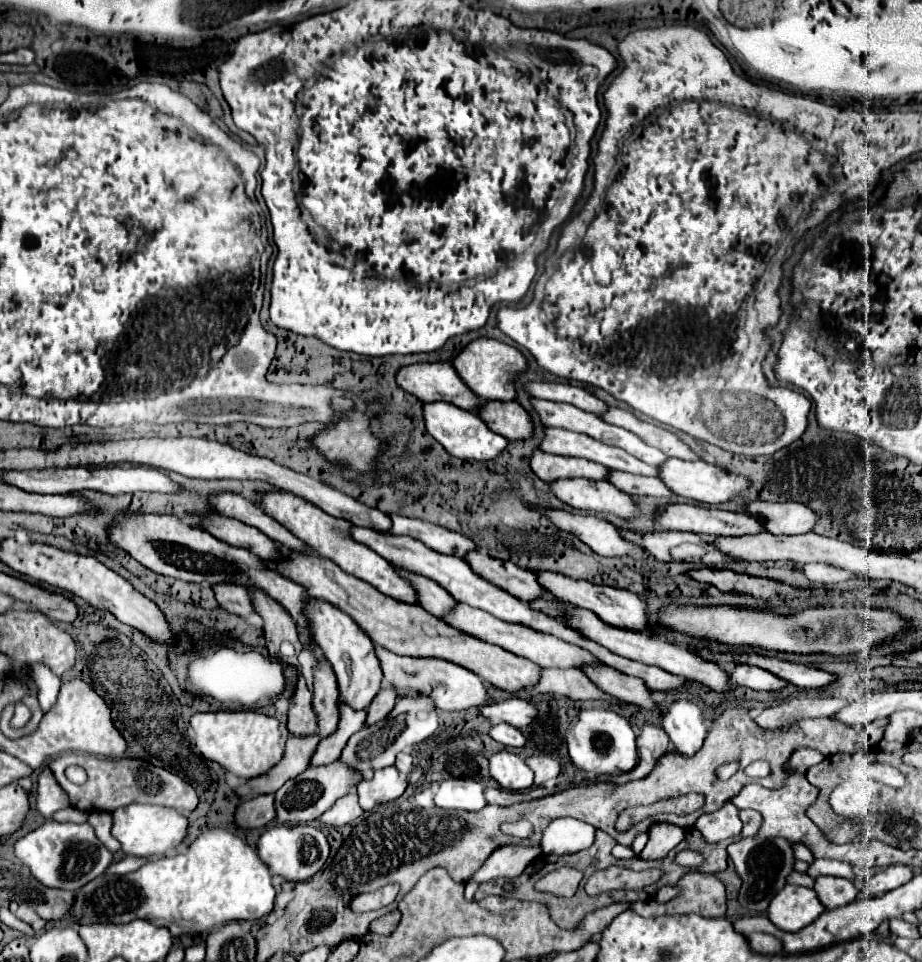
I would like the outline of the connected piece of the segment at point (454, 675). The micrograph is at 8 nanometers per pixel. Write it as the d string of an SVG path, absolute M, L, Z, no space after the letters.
M375 645L375 653L377 653L377 659L381 661L385 681L393 683L395 687L419 691L419 693L433 697L435 705L443 711L463 711L463 709L469 709L469 707L481 707L481 705L489 705L489 703L495 701L489 695L489 691L485 689L479 675L475 675L473 671L467 671L467 669L463 669L463 667L451 663L451 661L423 659L423 657L421 659L401 657L401 655L395 655L391 651L385 651L379 645Z

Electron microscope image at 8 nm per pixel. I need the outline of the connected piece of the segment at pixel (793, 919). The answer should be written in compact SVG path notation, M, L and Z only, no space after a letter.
M785 885L767 909L769 919L783 931L799 931L813 923L823 911L825 907L815 891L797 885Z

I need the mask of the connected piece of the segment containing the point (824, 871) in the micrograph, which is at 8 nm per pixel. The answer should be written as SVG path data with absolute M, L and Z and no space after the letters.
M815 859L809 865L807 875L811 875L813 879L817 879L819 875L833 875L833 877L845 877L845 879L855 879L853 867L845 861L837 861L837 859Z

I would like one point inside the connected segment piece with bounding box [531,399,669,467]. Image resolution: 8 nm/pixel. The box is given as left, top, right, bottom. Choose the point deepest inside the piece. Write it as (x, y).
(562, 415)

